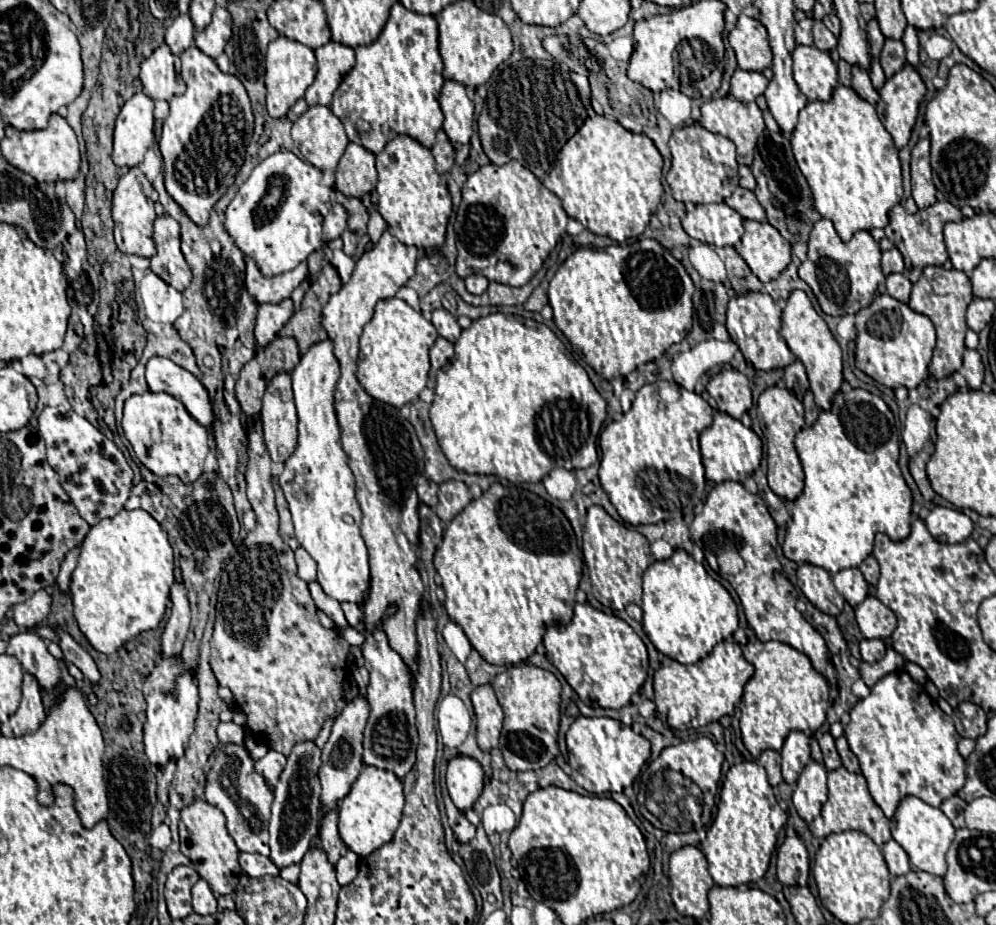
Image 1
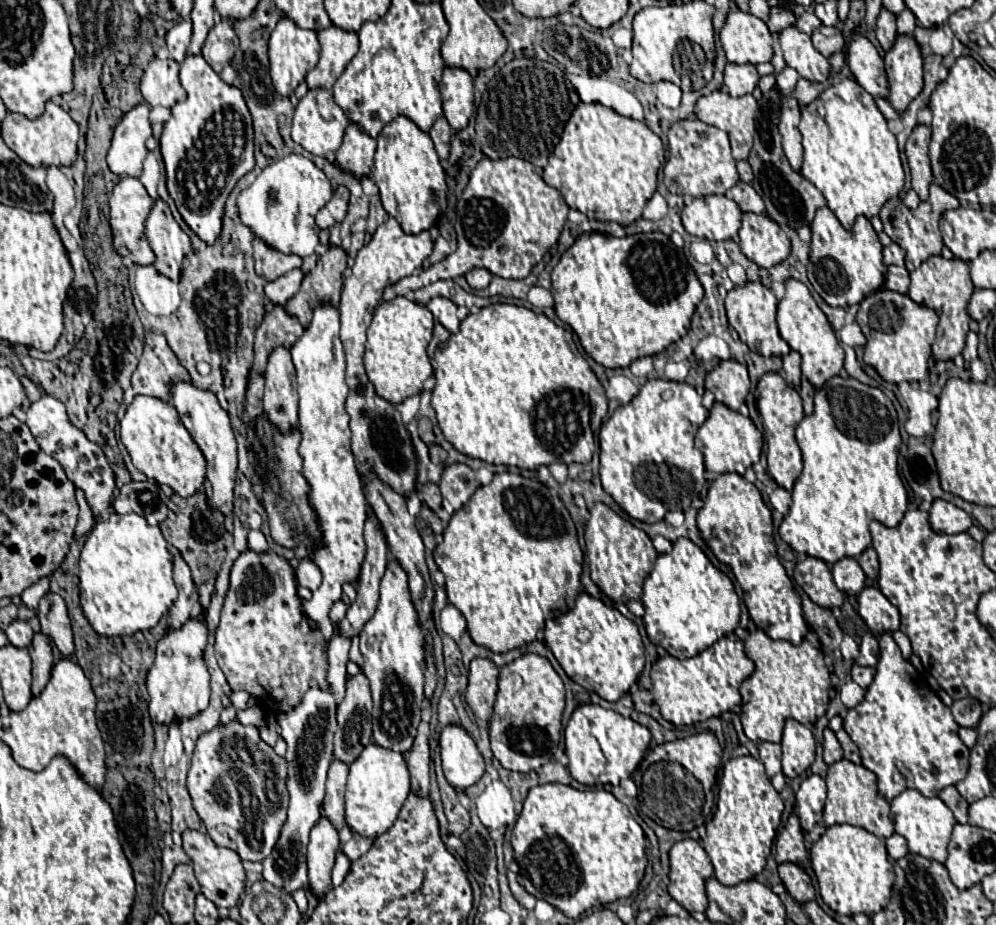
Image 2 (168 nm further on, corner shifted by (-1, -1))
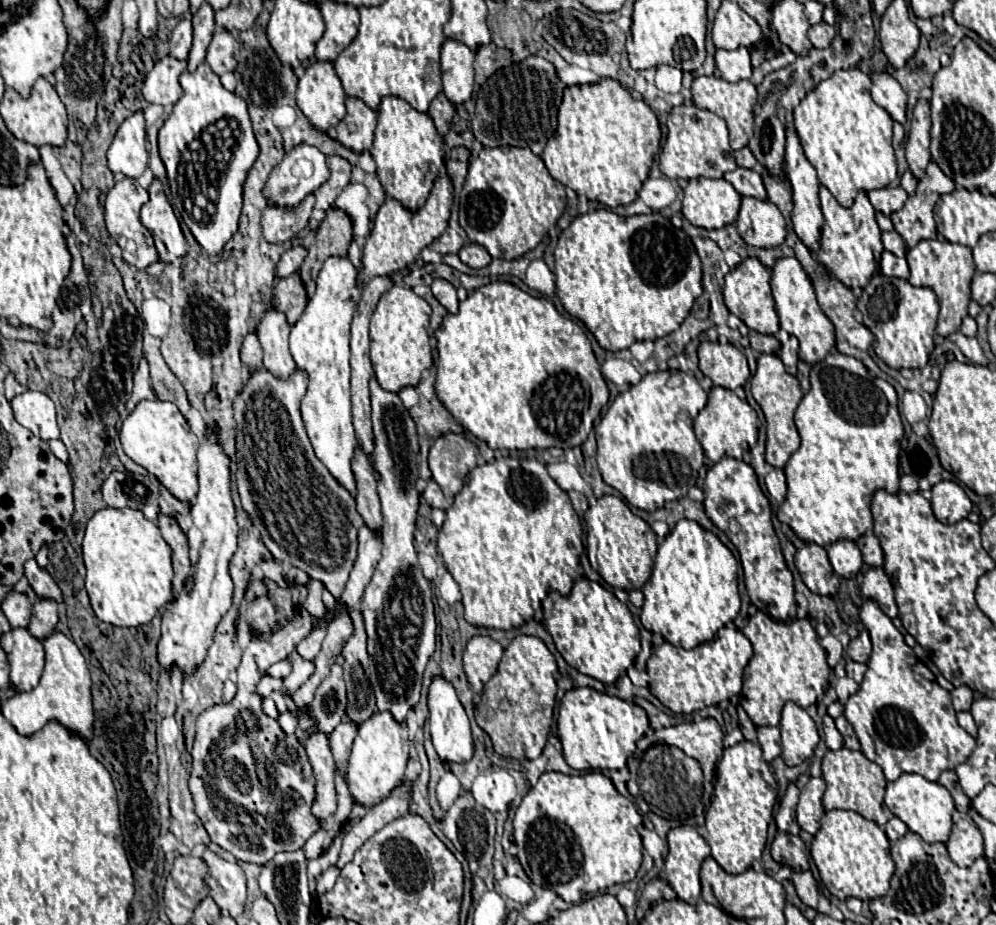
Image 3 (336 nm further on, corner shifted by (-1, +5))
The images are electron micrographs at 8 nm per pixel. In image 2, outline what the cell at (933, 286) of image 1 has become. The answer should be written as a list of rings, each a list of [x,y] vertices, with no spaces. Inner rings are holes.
[[[932,256],[926,262],[922,262],[920,268],[910,272],[910,290],[908,296],[922,304],[932,308],[940,322],[938,322],[938,332],[936,332],[936,342],[932,346],[932,354],[936,360],[954,360],[956,356],[962,354],[966,346],[966,334],[968,334],[968,322],[970,316],[966,312],[966,306],[970,302],[970,296],[974,292],[974,284],[970,280],[970,270],[964,260],[952,258],[944,260],[942,256]]]

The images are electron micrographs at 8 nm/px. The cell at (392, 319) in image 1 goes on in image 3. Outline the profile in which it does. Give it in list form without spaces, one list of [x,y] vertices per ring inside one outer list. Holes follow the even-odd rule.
[[[394,284],[378,300],[370,320],[370,360],[378,384],[388,392],[400,392],[406,386],[416,386],[422,372],[432,366],[432,346],[428,336],[430,306],[410,288]]]

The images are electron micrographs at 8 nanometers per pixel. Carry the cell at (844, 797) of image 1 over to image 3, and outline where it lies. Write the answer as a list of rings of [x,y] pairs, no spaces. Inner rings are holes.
[[[828,750],[822,758],[822,778],[826,782],[826,792],[822,798],[826,810],[854,810],[864,818],[874,820],[880,828],[884,828],[884,824],[894,816],[884,803],[887,780],[882,774],[882,768],[876,762],[870,762],[860,750]]]

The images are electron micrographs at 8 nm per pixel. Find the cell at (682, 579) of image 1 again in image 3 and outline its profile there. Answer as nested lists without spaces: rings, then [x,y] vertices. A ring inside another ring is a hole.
[[[682,518],[658,546],[652,576],[642,592],[642,626],[662,634],[664,640],[674,646],[694,648],[712,640],[714,634],[732,622],[740,610],[738,560],[716,534],[694,520]]]

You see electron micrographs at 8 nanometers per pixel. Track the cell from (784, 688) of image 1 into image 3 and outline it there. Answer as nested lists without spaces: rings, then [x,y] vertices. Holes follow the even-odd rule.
[[[756,612],[742,630],[754,646],[754,656],[744,668],[744,688],[740,704],[756,726],[778,726],[782,706],[792,700],[802,708],[816,704],[828,686],[830,666],[816,630],[808,618],[776,622],[764,612]]]

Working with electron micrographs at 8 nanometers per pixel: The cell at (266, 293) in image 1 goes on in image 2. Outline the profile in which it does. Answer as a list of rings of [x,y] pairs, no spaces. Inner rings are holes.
[[[254,238],[252,244],[254,244],[256,274],[262,276],[266,282],[272,282],[272,280],[288,274],[290,270],[302,266],[302,258],[278,254],[276,250],[270,250],[268,246],[262,246],[262,242],[258,242],[258,238]]]

